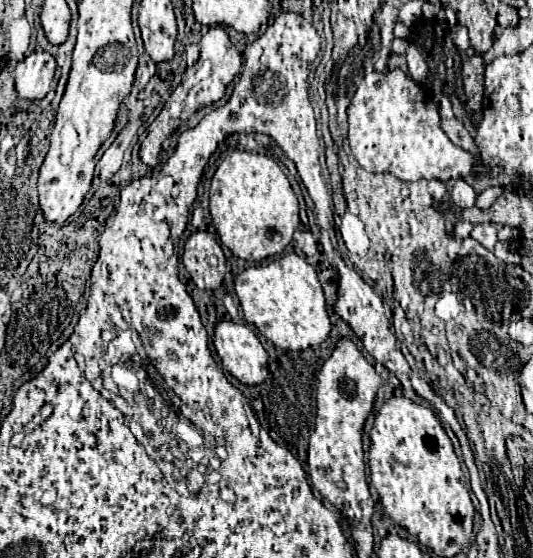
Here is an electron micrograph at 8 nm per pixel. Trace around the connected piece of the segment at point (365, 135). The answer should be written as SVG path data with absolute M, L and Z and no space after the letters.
M400 67L368 71L348 107L348 143L352 155L370 173L392 173L402 181L458 179L474 175L500 175L502 169L474 165L464 149L456 147L440 127L438 103Z

